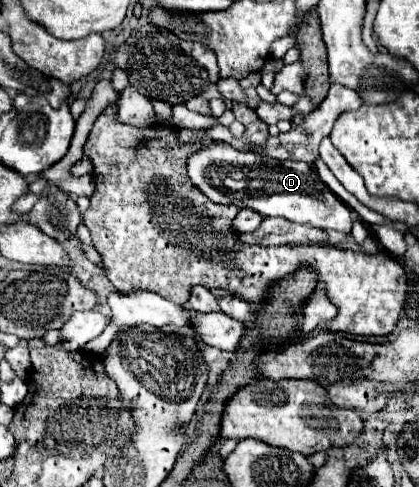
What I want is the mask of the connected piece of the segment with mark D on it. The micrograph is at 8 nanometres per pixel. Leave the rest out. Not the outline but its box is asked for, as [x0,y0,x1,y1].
[187,142,351,234]

